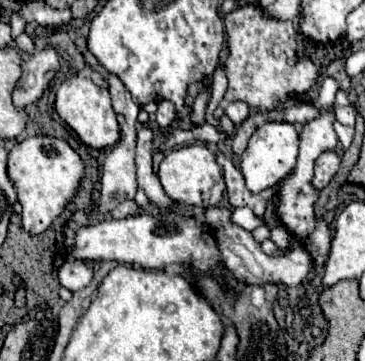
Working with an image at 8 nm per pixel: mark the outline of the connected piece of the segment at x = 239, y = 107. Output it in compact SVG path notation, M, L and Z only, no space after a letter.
M230 102L226 108L226 116L234 122L234 126L240 126L242 120L248 116L248 106L244 102Z

